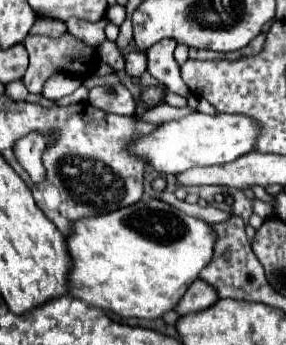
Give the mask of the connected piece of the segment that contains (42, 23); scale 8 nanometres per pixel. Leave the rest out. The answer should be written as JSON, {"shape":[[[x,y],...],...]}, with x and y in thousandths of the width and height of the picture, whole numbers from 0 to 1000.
{"shape":[[[133,49],[126,67],[112,72],[105,96],[154,96],[154,101],[182,101],[182,107],[210,107],[217,96],[231,96],[231,72],[203,55],[175,55],[175,49]]]}

